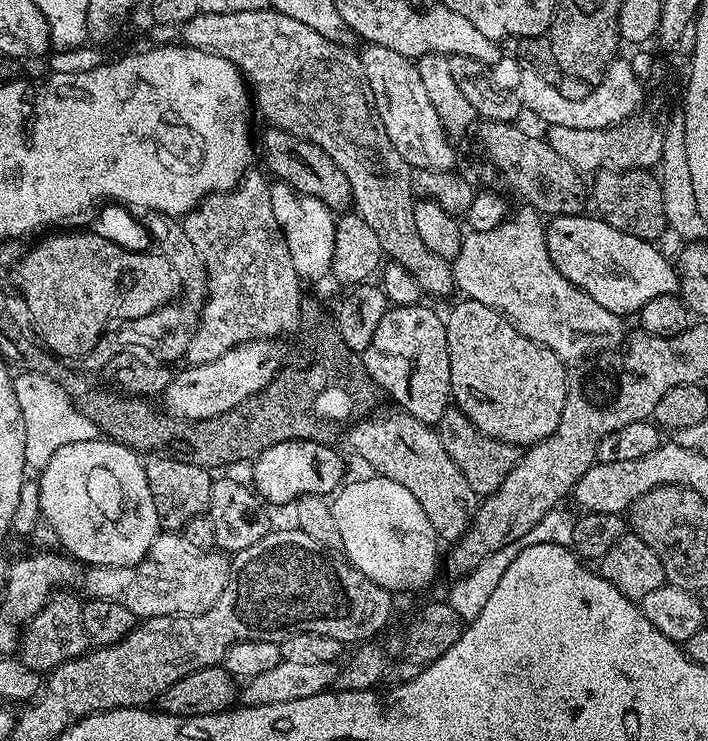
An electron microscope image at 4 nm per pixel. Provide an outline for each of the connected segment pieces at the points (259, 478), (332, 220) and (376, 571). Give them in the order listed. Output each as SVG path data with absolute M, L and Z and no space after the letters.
M295 438L290 442L279 440L277 444L263 449L257 455L260 457L252 468L251 483L269 505L288 503L291 505L302 496L331 497L346 480L344 460L334 449L332 444L319 444L313 440Z
M283 182L271 185L270 206L274 206L274 218L278 218L278 226L284 231L290 262L294 262L294 270L301 281L320 280L324 275L327 277L334 262L334 230L337 222L332 209L318 202L318 198L295 192Z
M369 475L369 480L345 483L331 501L334 522L338 522L338 534L342 534L342 552L347 563L370 578L379 588L386 588L393 594L412 592L424 588L436 576L436 544L438 537L430 518L418 506L418 498L398 482L390 482L385 476Z

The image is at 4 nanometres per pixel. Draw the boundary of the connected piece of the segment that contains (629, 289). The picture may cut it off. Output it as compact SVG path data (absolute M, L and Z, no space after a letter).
M588 214L553 216L547 221L544 237L550 259L560 273L615 316L627 318L631 312L639 313L650 298L671 296L679 289L673 261L667 260L653 241L622 233L599 218L591 220Z

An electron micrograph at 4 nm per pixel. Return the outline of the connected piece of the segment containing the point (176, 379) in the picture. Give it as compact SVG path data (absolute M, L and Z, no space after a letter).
M275 339L248 340L237 348L226 350L214 362L193 363L173 375L162 395L163 411L177 420L195 422L221 416L235 408L247 405L254 396L259 396L269 387L281 371L280 348Z

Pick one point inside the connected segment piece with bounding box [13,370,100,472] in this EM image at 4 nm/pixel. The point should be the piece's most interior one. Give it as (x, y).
(51, 419)

